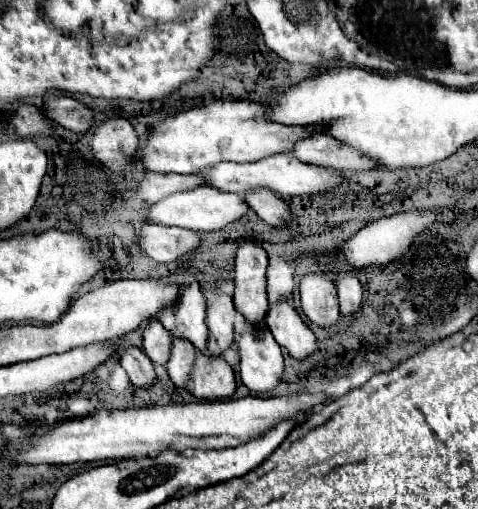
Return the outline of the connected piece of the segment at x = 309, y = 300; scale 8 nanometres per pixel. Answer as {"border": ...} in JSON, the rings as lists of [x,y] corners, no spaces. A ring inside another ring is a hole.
{"border":[[[327,274],[301,276],[301,308],[315,326],[331,328],[337,324],[337,290]]]}

